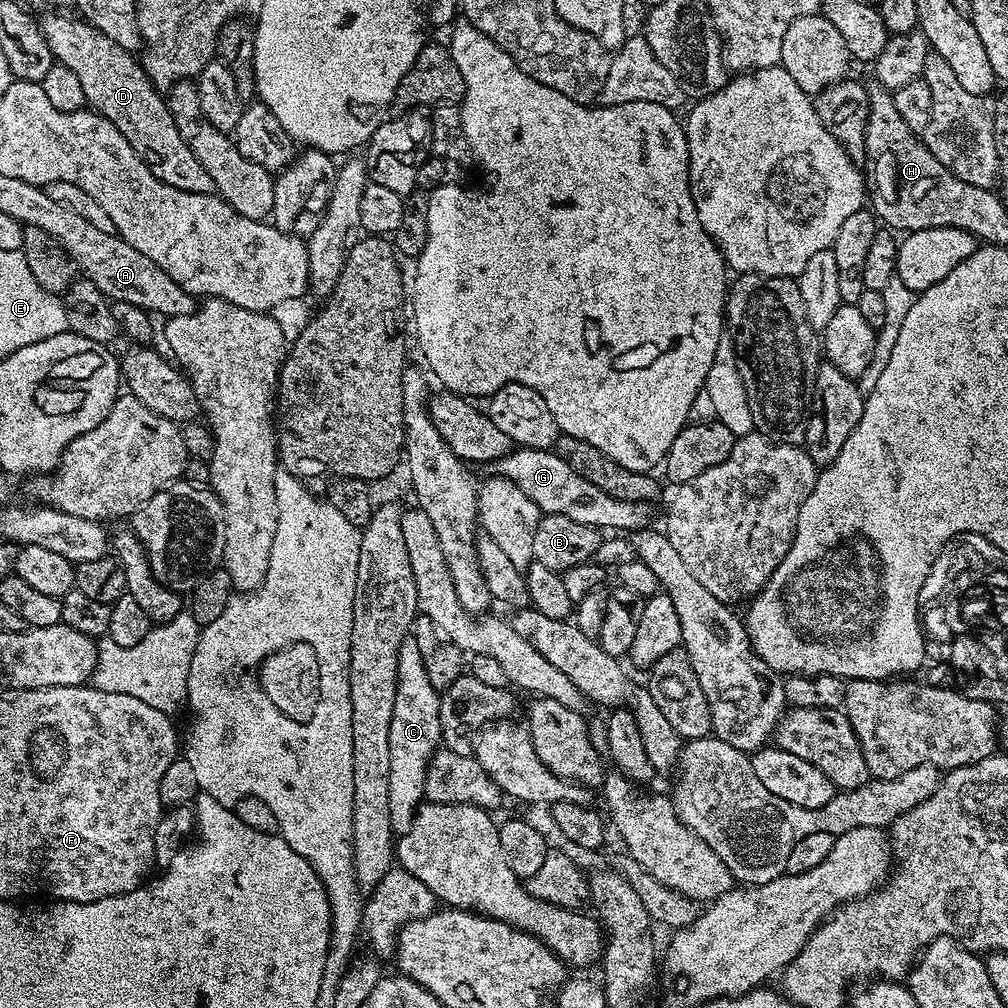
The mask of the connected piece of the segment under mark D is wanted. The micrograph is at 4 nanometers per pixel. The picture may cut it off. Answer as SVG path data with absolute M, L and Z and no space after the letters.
M64 14L48 15L52 16L41 19L39 26L50 46L53 61L74 70L78 82L82 82L85 101L122 130L122 138L126 138L132 149L144 157L154 178L183 192L211 193L214 185L210 174L182 138L176 117L168 109L167 99L152 85L143 63L118 46L114 38L106 38L102 30L83 19L71 20L68 16L60 16Z

